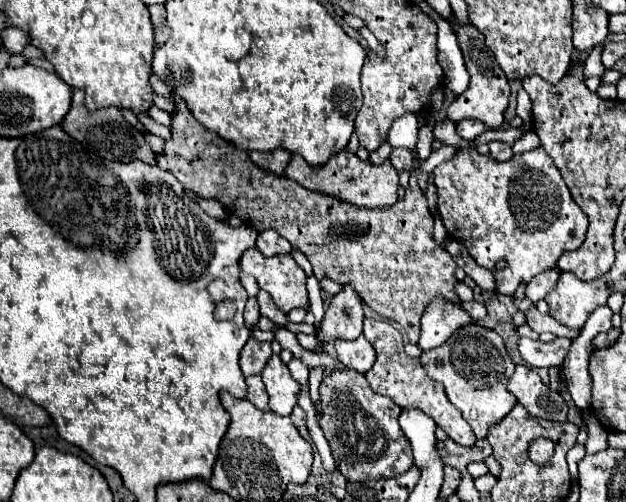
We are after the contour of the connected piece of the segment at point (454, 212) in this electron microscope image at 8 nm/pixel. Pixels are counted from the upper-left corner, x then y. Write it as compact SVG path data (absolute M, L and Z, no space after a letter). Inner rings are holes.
M444 119L442 125L436 123L432 129L434 137L446 145L456 147L456 155L450 161L438 165L434 173L434 183L438 187L438 213L444 221L448 235L468 249L472 259L488 269L494 269L494 277L498 277L498 291L504 295L512 295L520 281L528 283L534 275L556 267L556 261L562 253L578 249L586 239L588 217L584 211L574 203L560 171L550 161L550 155L544 149L534 149L530 153L514 155L510 161L502 163L490 155L480 155L476 147L462 139L454 123ZM498 261L506 261L504 269L496 269Z

